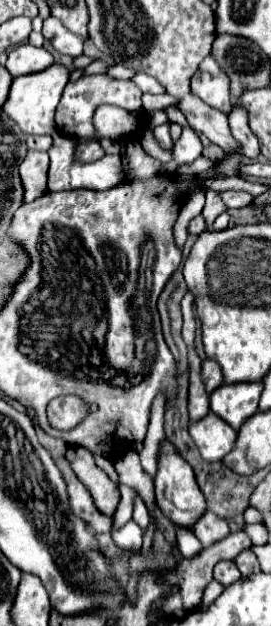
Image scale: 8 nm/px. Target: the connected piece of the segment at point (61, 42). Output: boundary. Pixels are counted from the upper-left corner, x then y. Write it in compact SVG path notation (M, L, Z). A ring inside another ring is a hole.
M54 16L44 20L44 28L42 28L42 36L60 52L60 54L68 54L68 56L80 56L82 54L82 44L84 38L72 34L68 28L62 26L62 22Z

